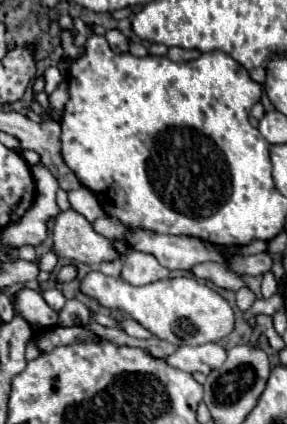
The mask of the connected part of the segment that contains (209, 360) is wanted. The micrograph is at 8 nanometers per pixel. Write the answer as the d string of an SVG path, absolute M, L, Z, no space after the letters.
M206 343L206 345L180 345L172 355L164 357L164 361L180 371L188 373L204 373L208 375L210 371L222 367L226 359L226 349L220 347L218 343Z

